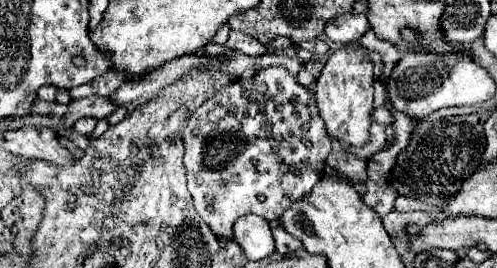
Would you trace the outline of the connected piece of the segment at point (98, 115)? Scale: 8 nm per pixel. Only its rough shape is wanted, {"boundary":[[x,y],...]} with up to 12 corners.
{"boundary":[[108,97],[70,101],[62,119],[64,129],[82,117],[104,119],[116,107]]}

